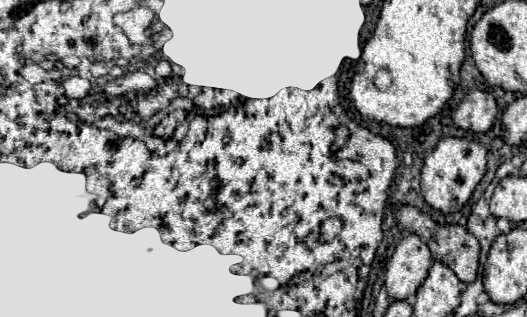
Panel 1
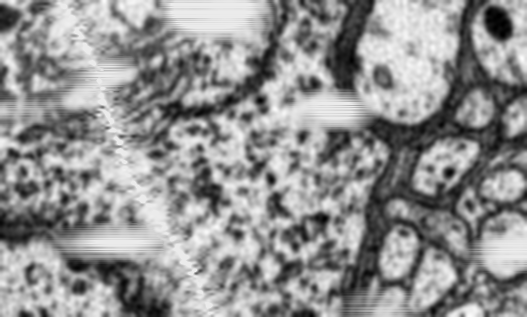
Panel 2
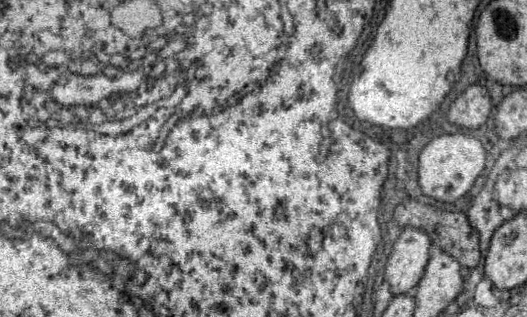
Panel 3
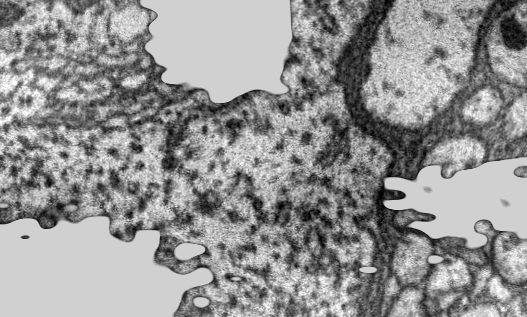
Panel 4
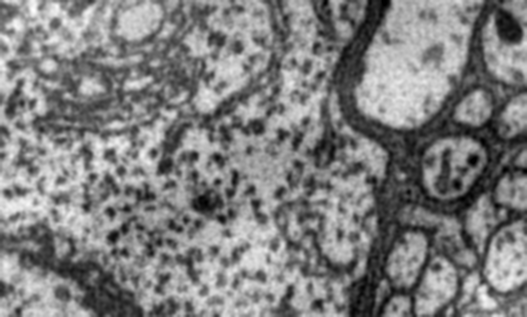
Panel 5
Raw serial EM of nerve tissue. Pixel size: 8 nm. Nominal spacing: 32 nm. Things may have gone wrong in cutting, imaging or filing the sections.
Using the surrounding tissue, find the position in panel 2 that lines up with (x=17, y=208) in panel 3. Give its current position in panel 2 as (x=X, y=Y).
(x=15, y=215)

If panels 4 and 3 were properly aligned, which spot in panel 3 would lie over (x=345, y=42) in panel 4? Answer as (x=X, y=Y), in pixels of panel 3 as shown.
(x=347, y=47)

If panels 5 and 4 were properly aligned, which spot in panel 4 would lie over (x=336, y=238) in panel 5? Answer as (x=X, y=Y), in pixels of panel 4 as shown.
(x=338, y=238)

